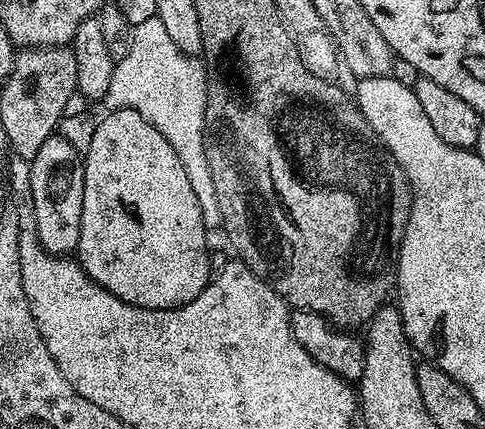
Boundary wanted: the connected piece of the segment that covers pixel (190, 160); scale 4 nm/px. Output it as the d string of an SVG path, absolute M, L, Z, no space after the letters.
M155 17L136 24L133 27L133 40L127 49L127 57L123 57L114 66L111 73L111 87L107 89L103 100L104 106L109 109L126 107L139 117L151 121L163 137L167 137L167 145L175 149L183 170L187 173L187 182L199 201L199 209L203 213L203 221L206 228L215 229L221 227L221 214L219 213L219 200L215 198L215 180L211 177L211 165L207 165L207 153L205 152L205 110L207 109L207 93L205 92L205 68L196 58L184 55L171 41L167 29L161 27L161 22Z

